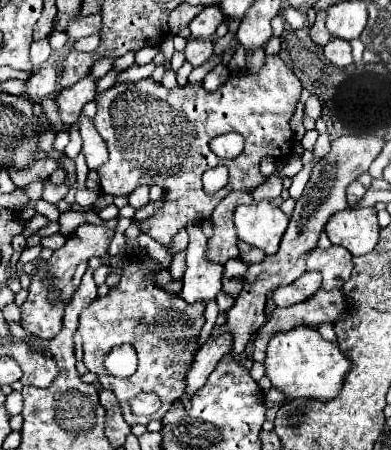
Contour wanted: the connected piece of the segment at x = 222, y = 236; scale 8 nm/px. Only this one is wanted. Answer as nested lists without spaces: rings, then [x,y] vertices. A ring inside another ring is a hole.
[[[231,192],[227,194],[219,206],[215,208],[211,222],[215,228],[215,234],[207,240],[207,258],[213,262],[227,262],[233,256],[237,256],[237,234],[235,234],[235,226],[233,226],[233,218],[231,214],[235,212],[235,208],[239,204],[251,204],[253,198],[249,192]],[[231,248],[231,254],[229,254]]]

